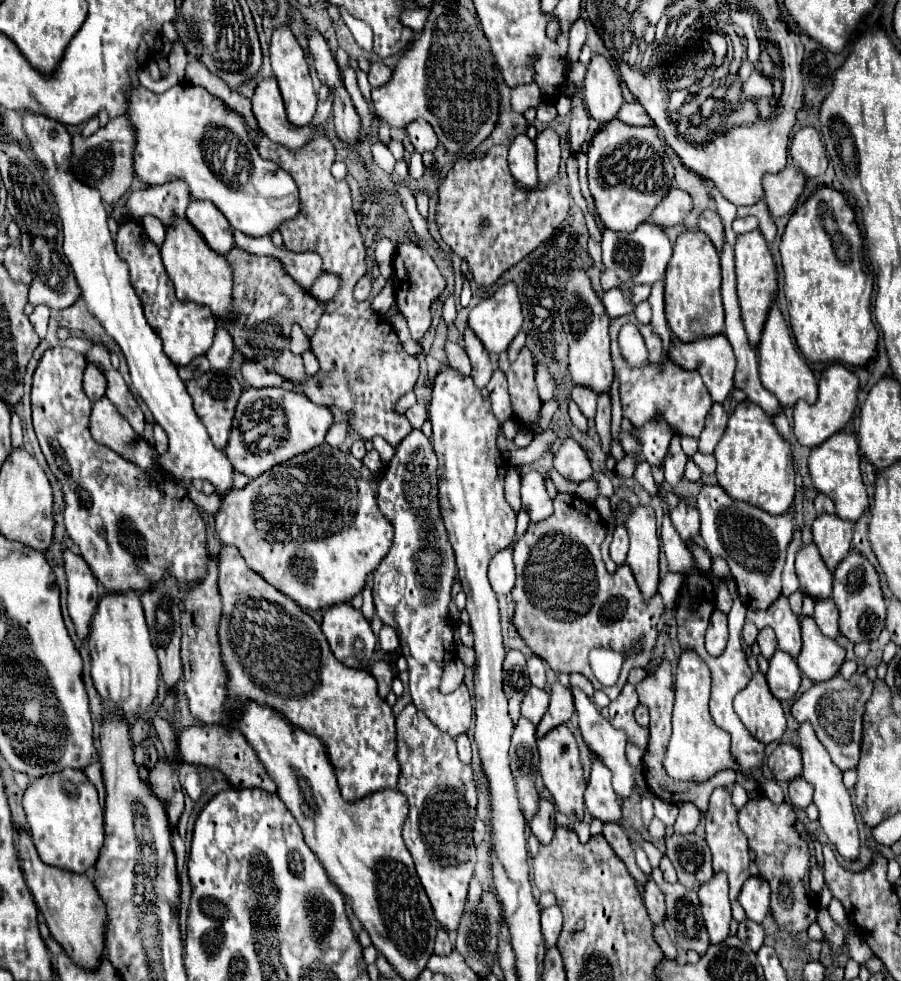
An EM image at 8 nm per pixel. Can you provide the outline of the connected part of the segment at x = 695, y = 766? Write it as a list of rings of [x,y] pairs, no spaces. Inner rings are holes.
[[[692,650],[682,652],[682,656],[678,660],[674,688],[676,688],[676,702],[674,702],[674,714],[672,714],[672,734],[666,744],[666,754],[662,760],[668,776],[672,776],[674,780],[704,782],[720,770],[734,770],[736,782],[744,787],[750,799],[756,798],[760,794],[756,782],[749,779],[740,770],[740,766],[736,764],[732,750],[730,750],[728,732],[718,728],[708,712],[710,670],[696,652],[692,652]]]

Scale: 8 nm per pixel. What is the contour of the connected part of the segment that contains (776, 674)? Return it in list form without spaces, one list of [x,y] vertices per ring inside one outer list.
[[[776,650],[770,658],[770,668],[766,672],[768,688],[778,700],[788,700],[800,688],[800,668],[792,656]]]

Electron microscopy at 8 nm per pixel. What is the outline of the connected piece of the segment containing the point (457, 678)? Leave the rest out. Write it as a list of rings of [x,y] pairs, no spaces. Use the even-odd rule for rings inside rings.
[[[459,657],[452,658],[444,667],[440,691],[444,694],[454,691],[463,682],[465,670],[466,668]]]

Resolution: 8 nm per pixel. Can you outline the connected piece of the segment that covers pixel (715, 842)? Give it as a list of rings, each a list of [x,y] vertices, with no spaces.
[[[716,788],[716,792],[712,792],[710,798],[710,808],[706,812],[706,842],[710,846],[712,852],[712,862],[714,862],[714,870],[720,872],[724,870],[728,874],[730,880],[730,900],[736,902],[742,884],[750,878],[750,856],[748,856],[748,840],[746,836],[740,832],[738,826],[738,810],[732,804],[732,790],[730,788]]]

